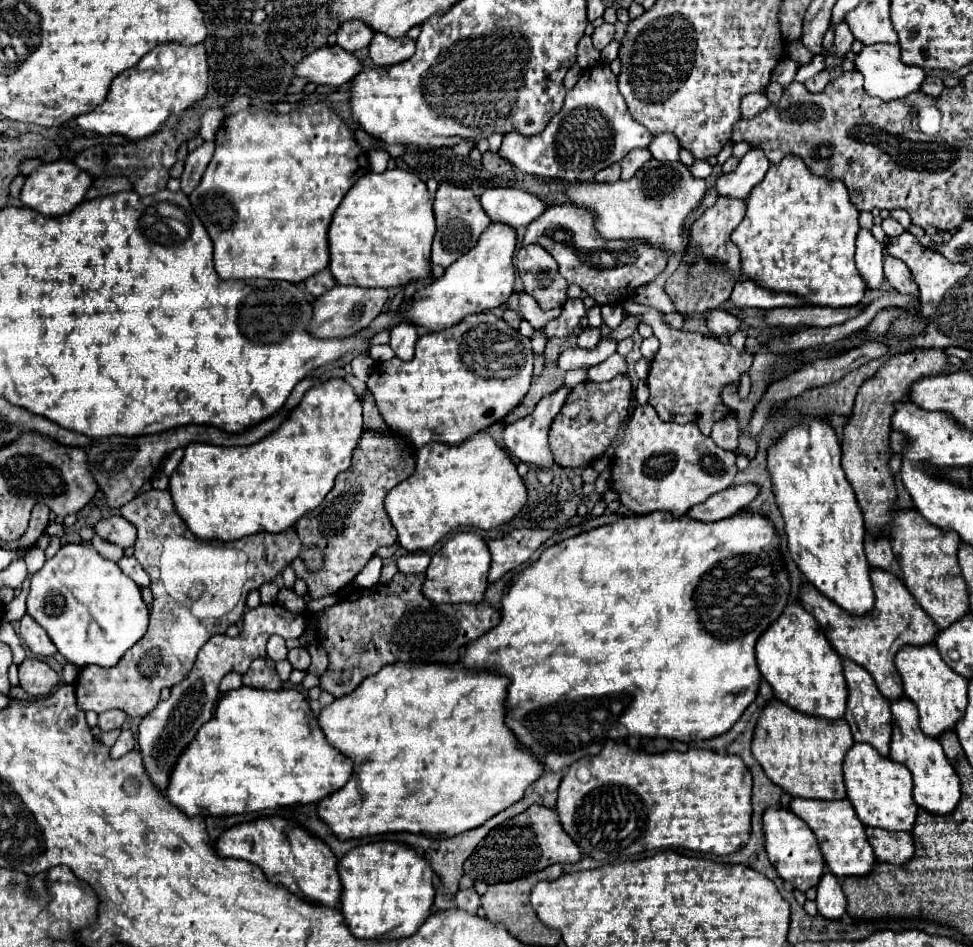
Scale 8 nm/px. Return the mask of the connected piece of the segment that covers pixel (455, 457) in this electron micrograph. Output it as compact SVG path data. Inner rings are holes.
M477 433L455 447L443 443L421 447L415 455L415 473L385 497L385 509L399 533L401 547L407 551L427 551L453 529L493 529L509 523L525 501L525 483L515 463L491 435Z

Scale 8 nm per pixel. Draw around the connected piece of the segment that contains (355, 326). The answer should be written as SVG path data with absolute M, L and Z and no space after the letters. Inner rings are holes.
M335 285L335 289L331 289L331 293L323 293L323 297L319 297L313 305L315 305L315 317L311 323L311 333L315 333L315 337L347 337L363 327L367 327L385 307L387 301L387 289L363 289L363 287L343 287L343 285Z

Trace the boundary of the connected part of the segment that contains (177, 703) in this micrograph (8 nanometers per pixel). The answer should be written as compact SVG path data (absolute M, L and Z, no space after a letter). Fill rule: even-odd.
M271 603L271 605L259 605L257 609L249 609L243 617L243 629L239 637L231 639L227 635L211 637L203 649L197 655L195 667L189 673L189 677L171 687L171 697L167 701L159 701L159 705L143 717L137 733L137 743L143 753L143 765L147 767L147 773L151 775L151 781L157 789L165 789L167 785L167 773L171 771L171 765L175 765L181 749L185 749L191 739L195 737L197 729L211 719L217 697L219 697L219 681L231 673L245 673L249 665L257 657L265 657L265 645L269 635L281 635L283 639L301 637L307 629L307 617L301 613L291 613L285 607Z

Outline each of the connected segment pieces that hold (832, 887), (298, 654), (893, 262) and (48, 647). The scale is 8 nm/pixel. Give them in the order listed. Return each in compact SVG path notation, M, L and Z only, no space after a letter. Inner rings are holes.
M823 873L817 885L817 907L827 919L839 919L845 913L845 895L841 891L841 881L833 873Z
M297 647L297 649L289 649L289 663L293 665L293 669L299 669L299 671L307 671L309 665L311 665L311 657L307 653L305 647Z
M885 257L885 277L899 293L917 293L917 283L903 261L895 257Z
M25 613L20 620L19 635L35 655L49 657L57 651L55 645L51 645L51 639L47 637L47 633L35 623L28 613Z

